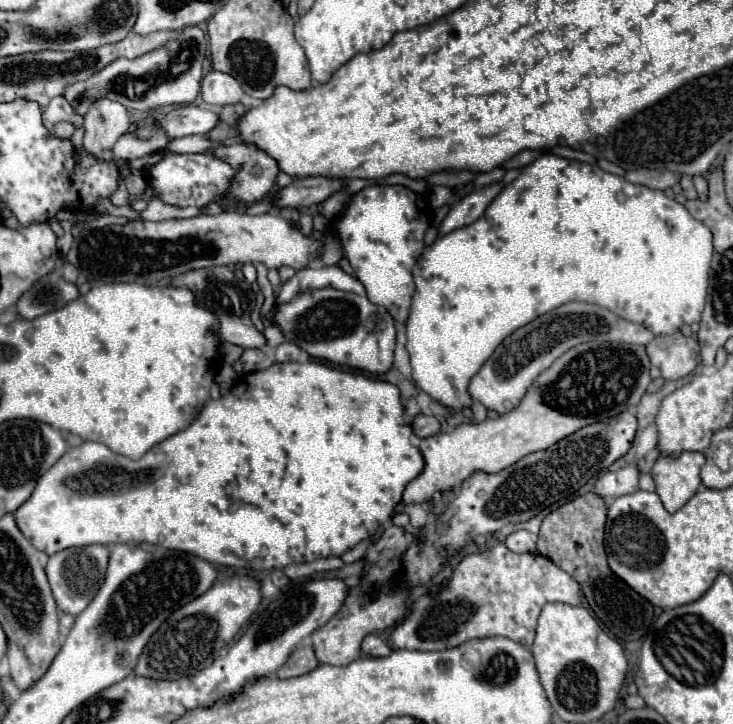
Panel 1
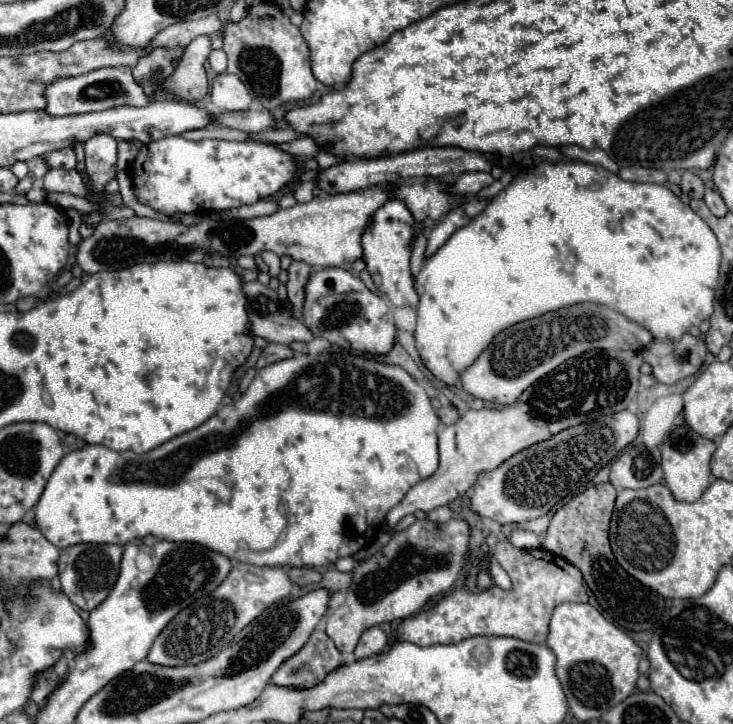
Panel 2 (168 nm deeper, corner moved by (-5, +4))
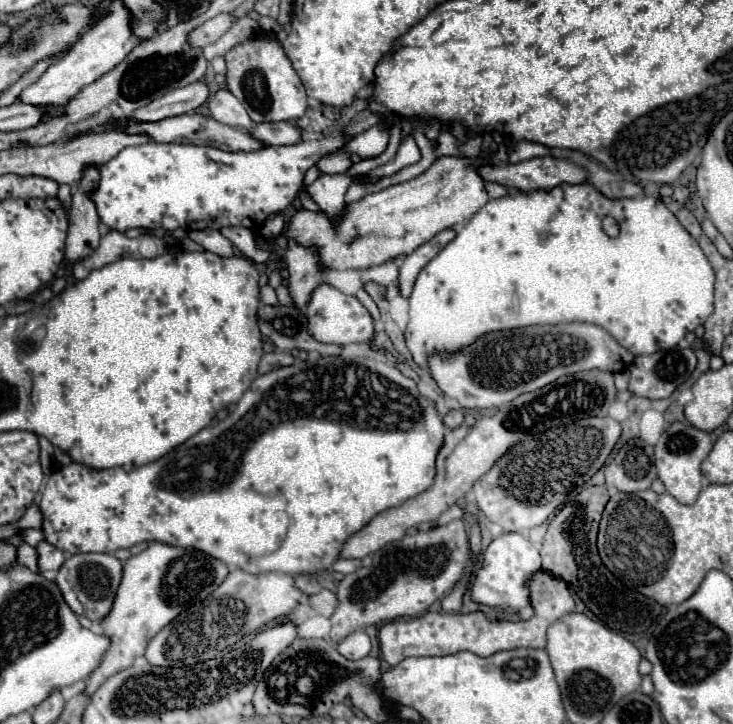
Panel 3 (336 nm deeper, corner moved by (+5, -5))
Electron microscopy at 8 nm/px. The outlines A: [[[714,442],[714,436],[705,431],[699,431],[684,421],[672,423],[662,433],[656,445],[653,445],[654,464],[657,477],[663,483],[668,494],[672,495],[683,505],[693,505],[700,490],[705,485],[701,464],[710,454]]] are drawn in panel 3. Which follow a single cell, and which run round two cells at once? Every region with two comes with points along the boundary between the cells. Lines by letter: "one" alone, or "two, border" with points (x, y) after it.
A: one

